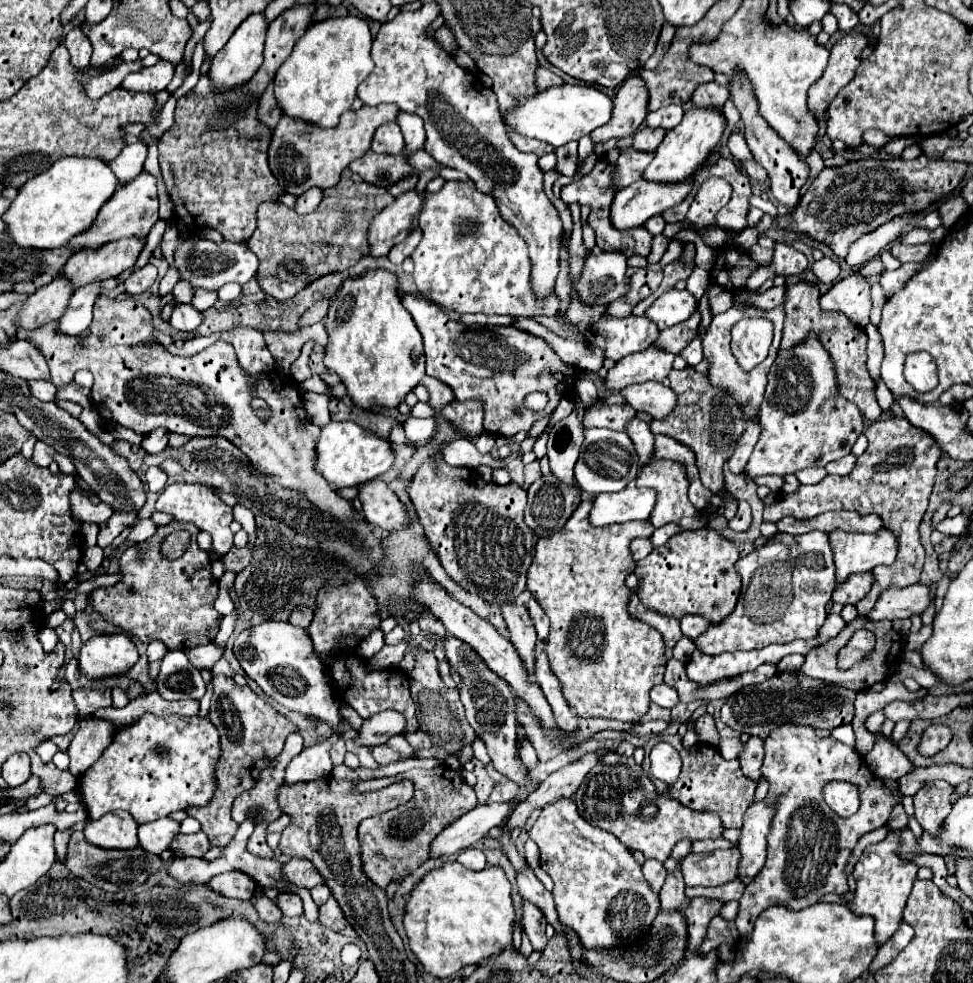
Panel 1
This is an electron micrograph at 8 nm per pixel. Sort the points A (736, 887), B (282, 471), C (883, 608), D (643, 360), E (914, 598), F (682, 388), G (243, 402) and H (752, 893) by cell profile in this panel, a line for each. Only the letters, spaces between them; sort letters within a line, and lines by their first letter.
A
B G
C E
D
F
H

